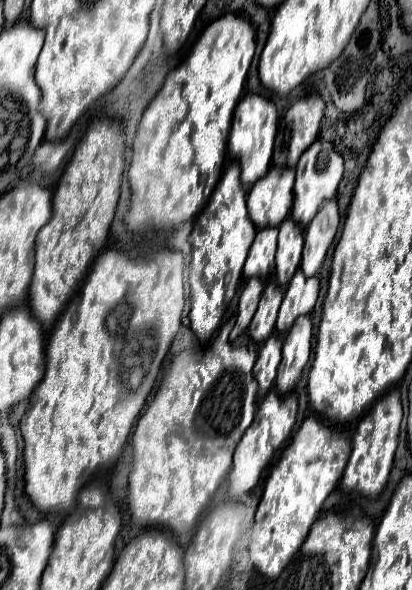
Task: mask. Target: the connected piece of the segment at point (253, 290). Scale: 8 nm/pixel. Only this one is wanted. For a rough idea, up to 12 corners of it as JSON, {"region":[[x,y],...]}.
{"region":[[262,280],[246,282],[238,302],[234,338],[248,328],[262,290]]}

